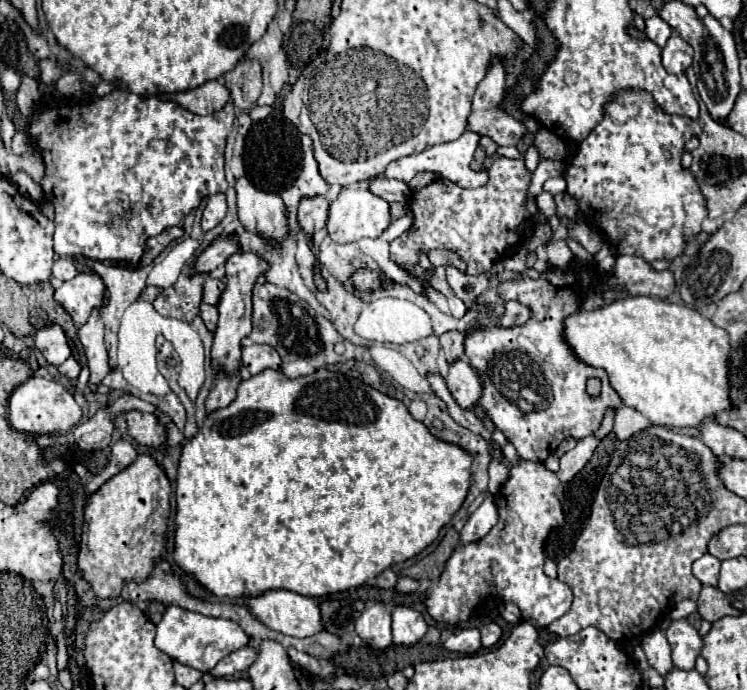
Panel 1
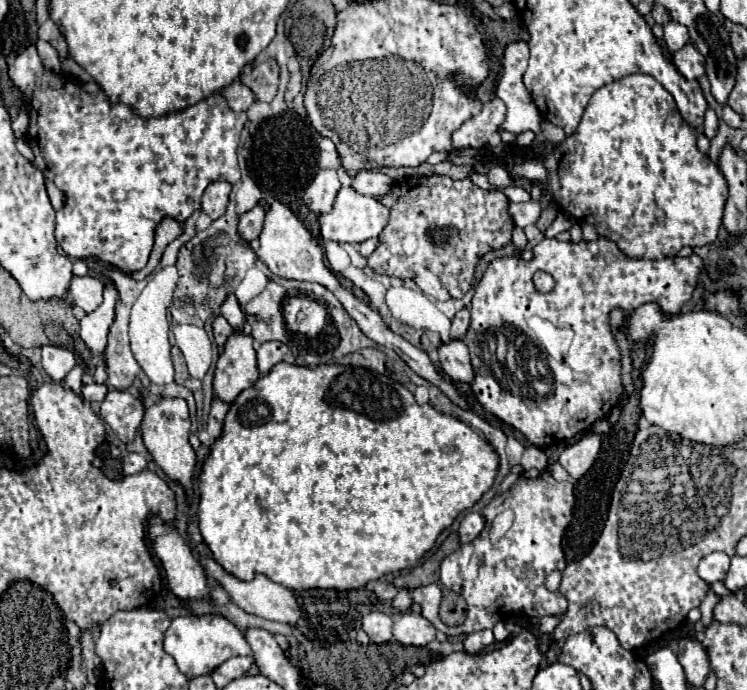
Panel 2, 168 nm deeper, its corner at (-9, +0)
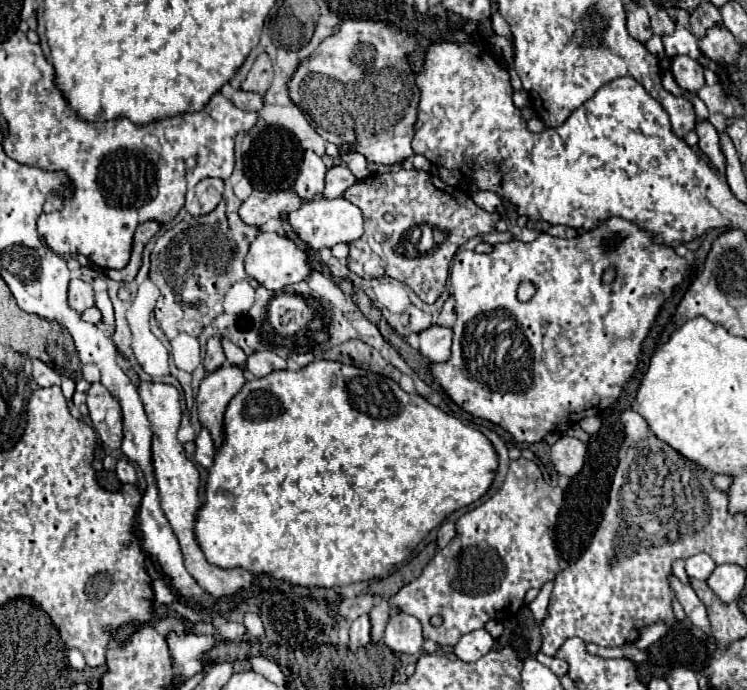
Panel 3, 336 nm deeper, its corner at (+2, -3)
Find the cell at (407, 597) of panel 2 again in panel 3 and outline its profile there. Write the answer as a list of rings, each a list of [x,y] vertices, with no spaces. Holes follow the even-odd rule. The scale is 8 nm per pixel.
[[[377,599],[373,609],[369,611],[369,619],[371,619],[371,639],[377,643],[383,637],[385,623],[389,621],[389,603],[385,599]]]

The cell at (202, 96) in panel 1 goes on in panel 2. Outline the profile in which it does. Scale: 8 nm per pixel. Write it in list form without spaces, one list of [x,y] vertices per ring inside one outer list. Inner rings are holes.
[[[234,82],[234,84],[226,86],[226,88],[222,90],[222,96],[226,98],[228,106],[230,106],[232,110],[236,110],[236,112],[238,112],[238,110],[248,110],[248,108],[254,104],[252,90],[246,88],[246,86],[240,84],[240,82]]]

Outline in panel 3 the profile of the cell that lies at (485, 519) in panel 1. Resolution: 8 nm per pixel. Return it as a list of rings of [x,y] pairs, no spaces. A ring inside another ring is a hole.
[[[445,521],[437,531],[437,549],[443,549],[453,539],[453,535],[455,535],[455,523]]]

